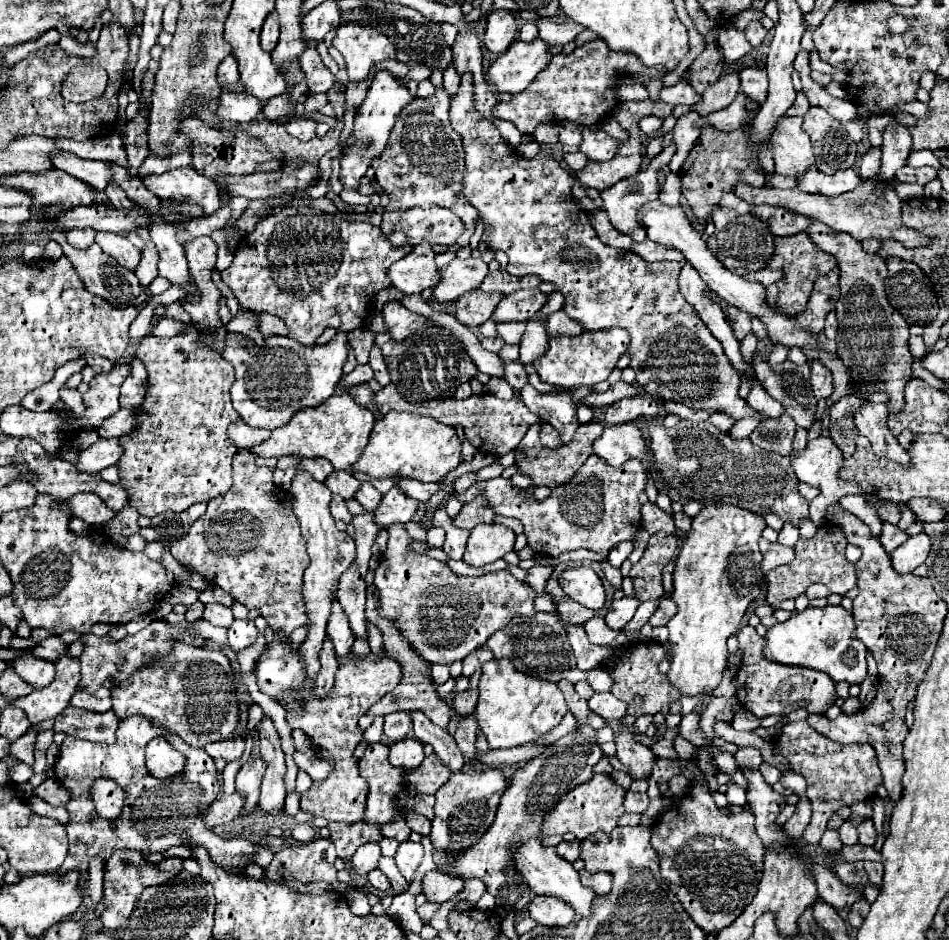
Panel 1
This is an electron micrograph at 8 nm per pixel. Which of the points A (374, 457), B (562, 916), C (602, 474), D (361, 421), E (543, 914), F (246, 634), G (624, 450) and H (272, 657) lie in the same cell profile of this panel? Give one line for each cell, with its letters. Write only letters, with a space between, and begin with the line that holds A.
A
B E
C
D
F
G
H

